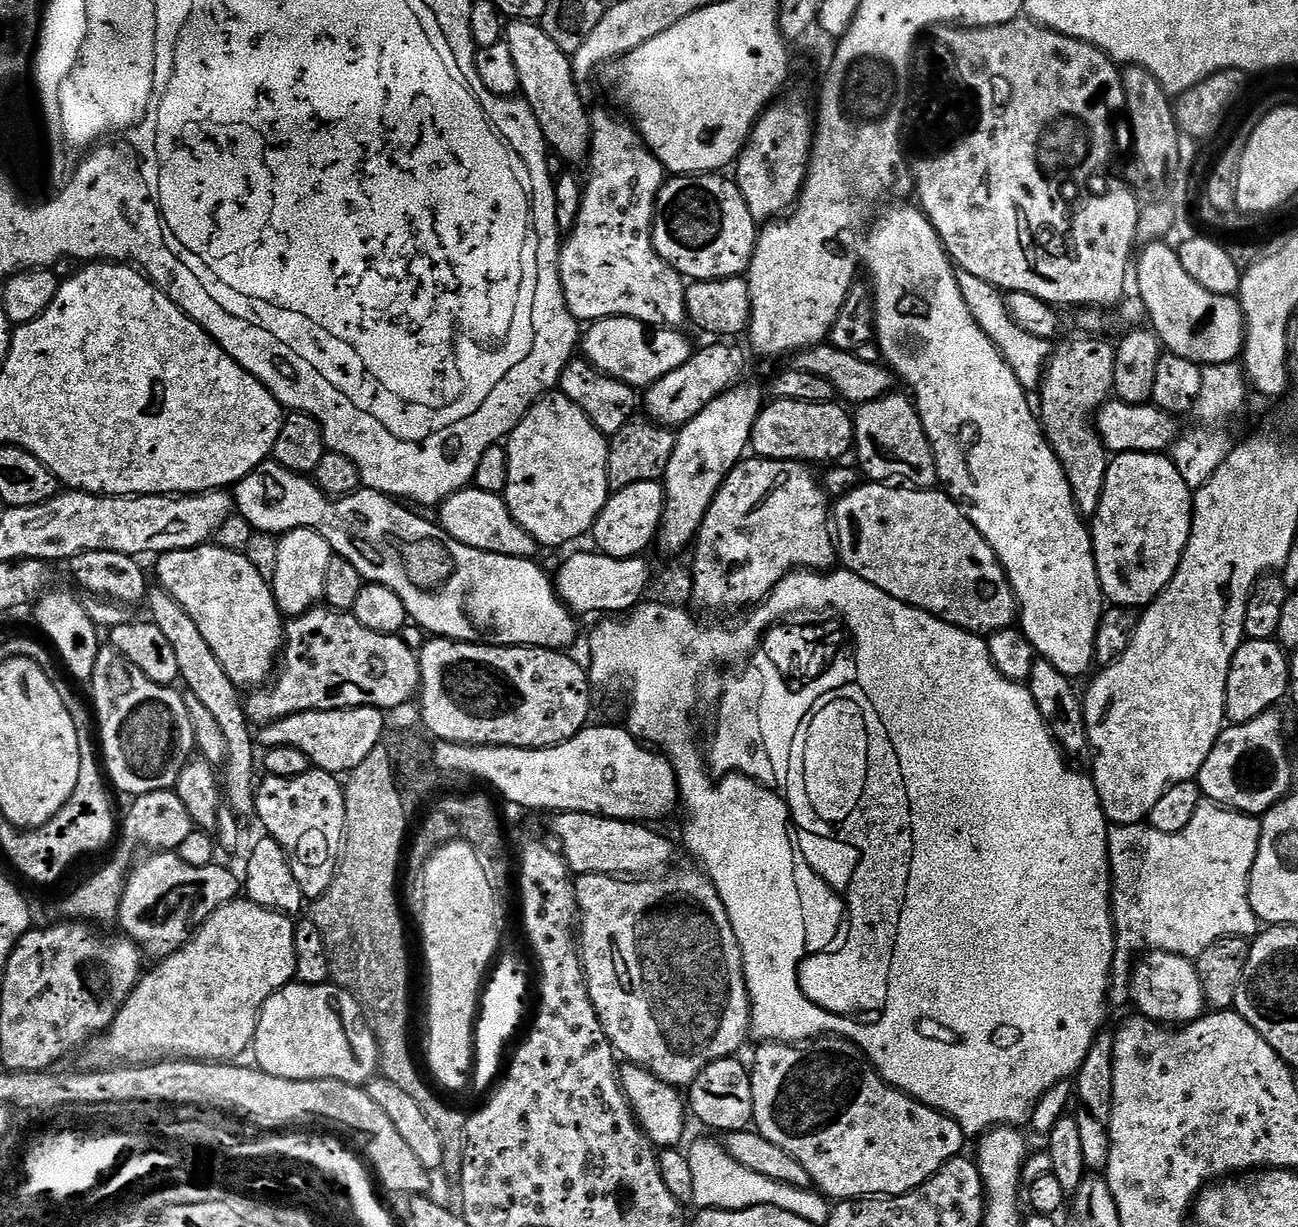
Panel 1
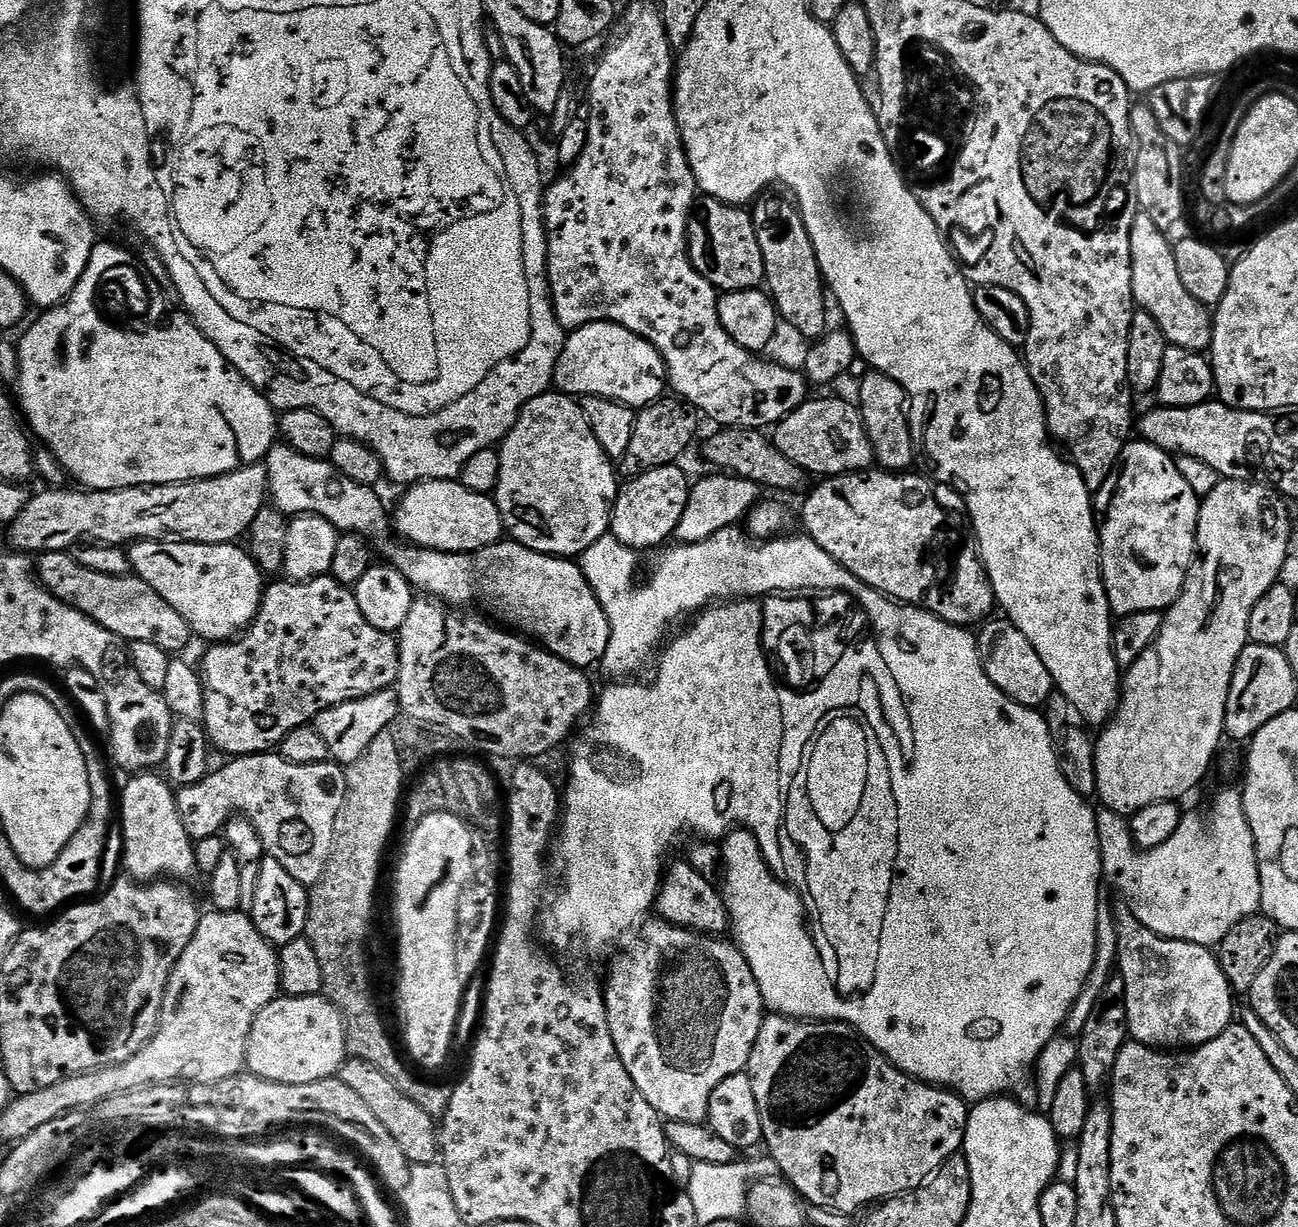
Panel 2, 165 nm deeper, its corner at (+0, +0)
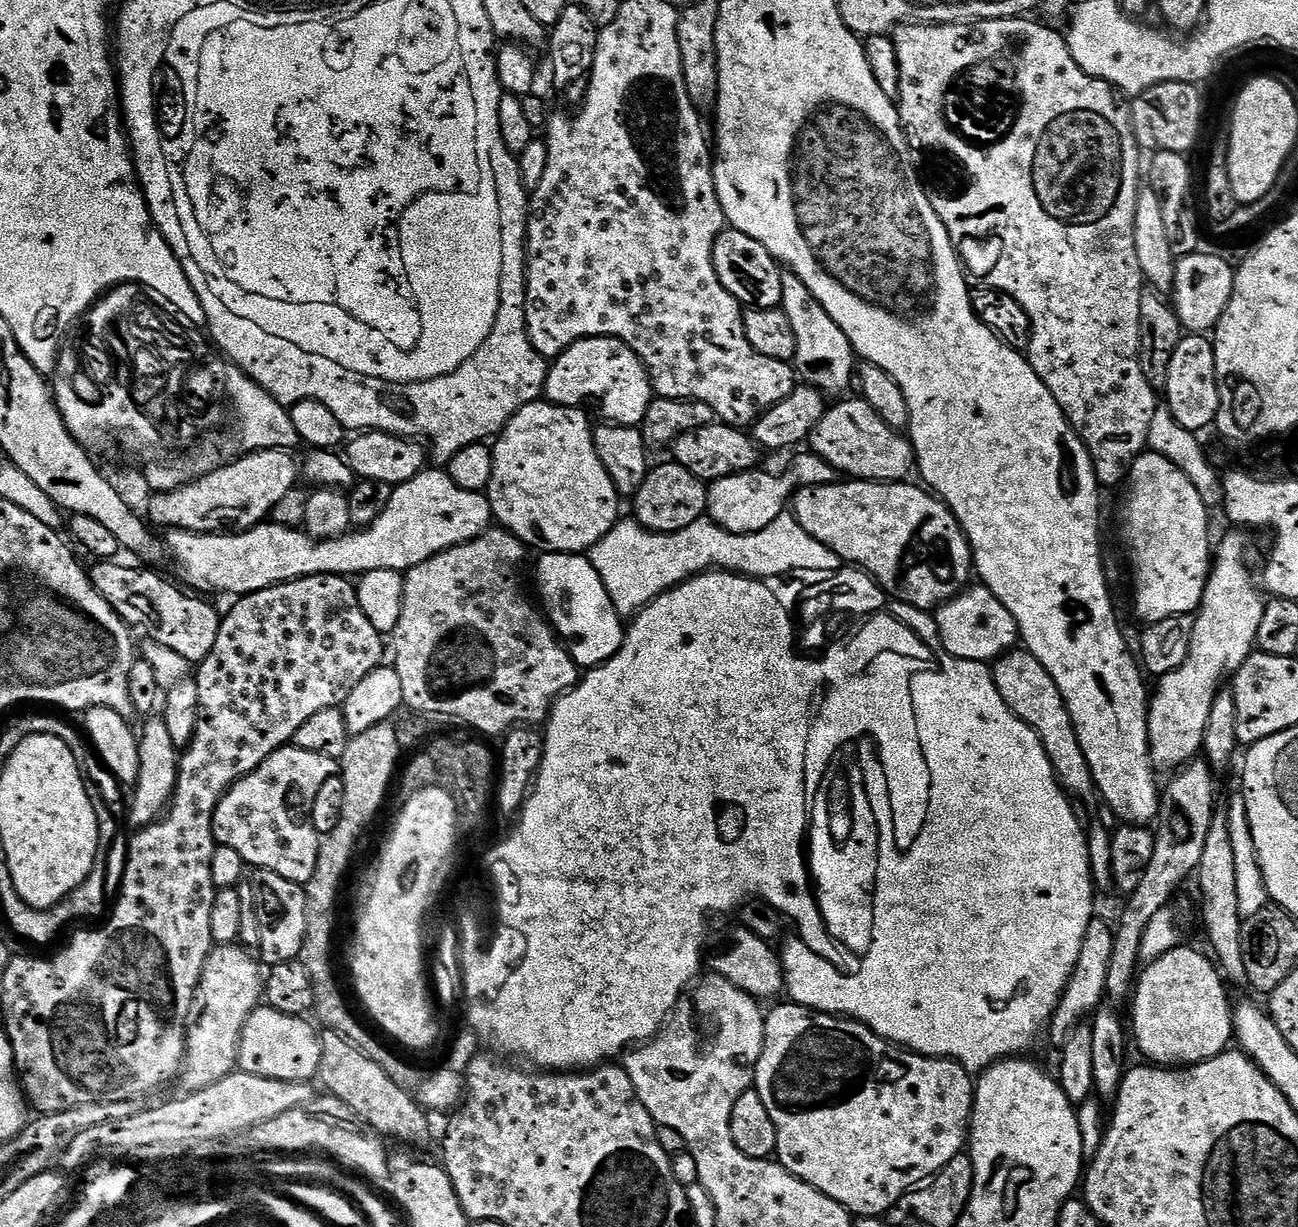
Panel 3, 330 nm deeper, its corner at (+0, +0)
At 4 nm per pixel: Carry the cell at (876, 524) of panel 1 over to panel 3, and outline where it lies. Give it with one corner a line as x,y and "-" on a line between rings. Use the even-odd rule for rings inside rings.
845,479
843,482
801,488
790,501
791,515
822,546
834,550
841,562
868,573
893,601
901,600
912,610
935,610
969,587
974,576
972,547
951,508
919,483
877,482

